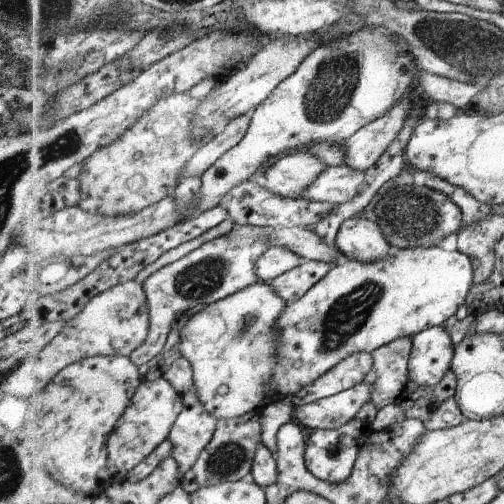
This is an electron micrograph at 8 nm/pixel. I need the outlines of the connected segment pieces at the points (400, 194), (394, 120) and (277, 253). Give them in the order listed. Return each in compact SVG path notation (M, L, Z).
M406 185L389 191L385 197L386 199L381 200L377 206L377 216L385 225L385 238L398 248L433 247L449 234L458 234L461 231L463 212L447 194L429 190L429 194L421 196L417 187Z
M404 98L397 106L393 107L385 116L374 120L371 124L364 126L357 134L353 134L347 142L344 142L345 152L345 165L357 170L367 170L374 166L374 164L393 146L393 142L397 140L397 136L401 134L401 130L407 122L407 118L411 116L415 104L412 104L409 98Z
M273 246L271 250L267 250L259 258L257 274L259 274L261 281L270 282L279 278L282 274L301 266L306 261L297 252L293 252L285 246Z

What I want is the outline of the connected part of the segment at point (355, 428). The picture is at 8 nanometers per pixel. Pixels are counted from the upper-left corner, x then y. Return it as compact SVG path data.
M371 400L365 404L365 410L363 410L365 416L356 416L343 428L339 428L339 430L317 429L308 438L307 442L305 460L308 469L317 478L327 480L333 484L341 484L341 482L347 480L354 470L360 450L368 440L371 433L371 422L375 420L377 411L377 406Z

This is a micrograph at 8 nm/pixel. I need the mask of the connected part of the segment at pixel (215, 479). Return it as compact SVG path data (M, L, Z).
M257 410L239 416L239 418L218 420L211 444L203 450L199 460L193 465L187 476L182 478L181 486L187 492L192 493L205 486L217 486L224 482L249 479L256 459L257 444L262 442L261 416L261 410Z

